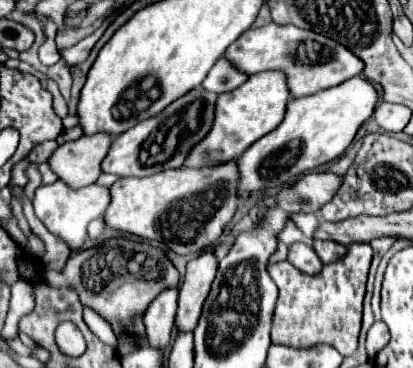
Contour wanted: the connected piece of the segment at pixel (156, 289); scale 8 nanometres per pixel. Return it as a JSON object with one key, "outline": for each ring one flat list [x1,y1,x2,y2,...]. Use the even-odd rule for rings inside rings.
{"outline":[[109,238,93,248,71,254,63,270,45,270,45,280,57,288,73,286,81,304,91,306,107,322,111,322,115,334,121,334,123,328,131,330,131,318,135,314,143,314,151,304,151,298,179,284,179,272,157,246,129,238]]}

